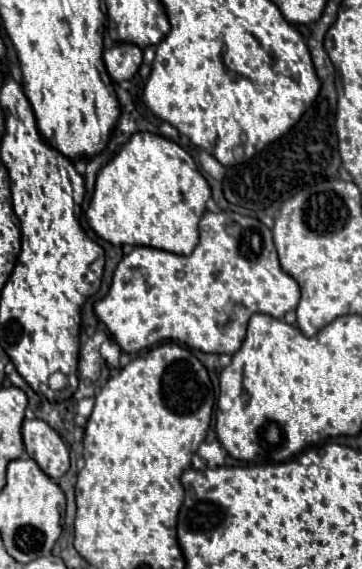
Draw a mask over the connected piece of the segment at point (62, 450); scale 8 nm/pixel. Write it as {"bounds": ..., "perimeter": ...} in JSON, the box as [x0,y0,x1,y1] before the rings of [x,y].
{"bounds":[22,419,70,479],"perimeter":[[[26,419],[22,425],[22,437],[26,453],[40,465],[40,469],[48,477],[60,479],[70,469],[68,447],[46,421]]]}

